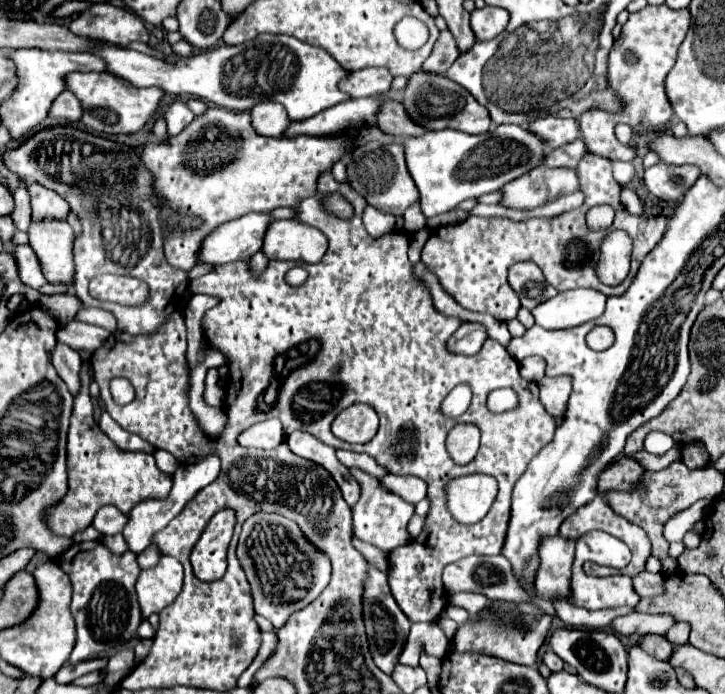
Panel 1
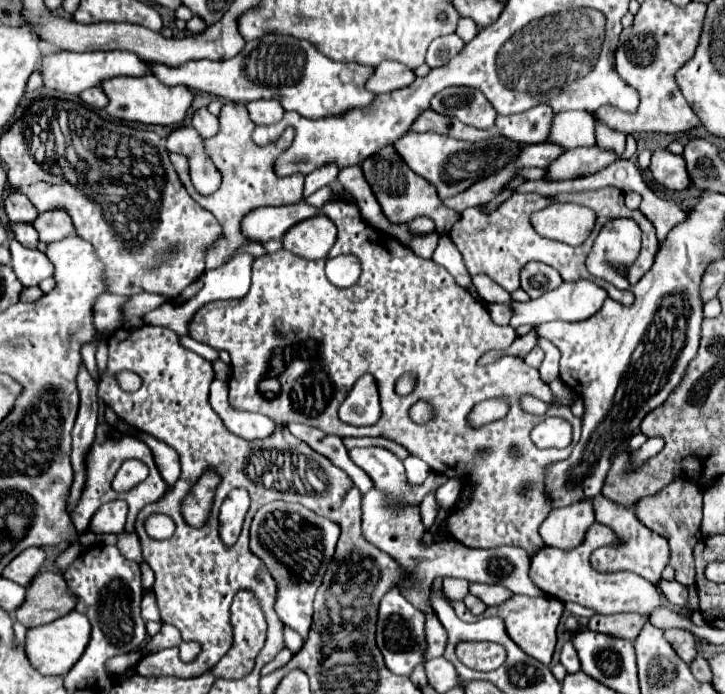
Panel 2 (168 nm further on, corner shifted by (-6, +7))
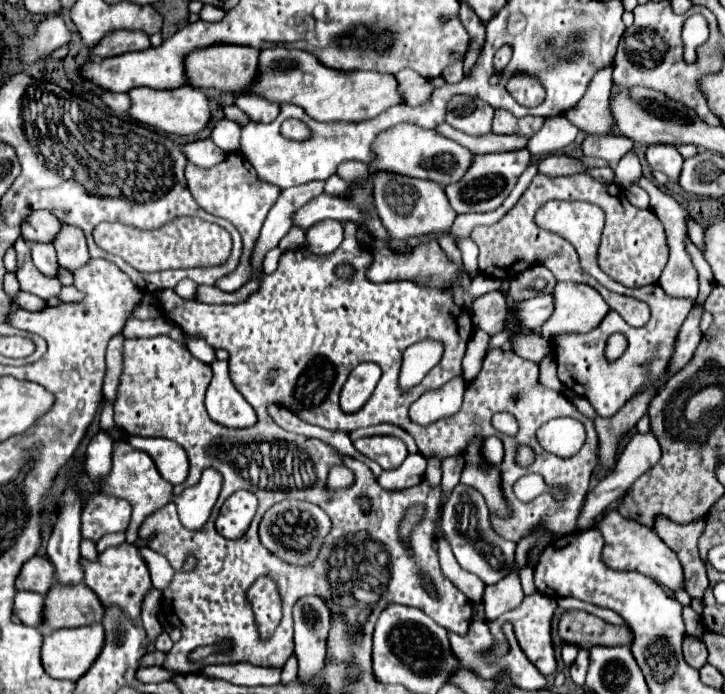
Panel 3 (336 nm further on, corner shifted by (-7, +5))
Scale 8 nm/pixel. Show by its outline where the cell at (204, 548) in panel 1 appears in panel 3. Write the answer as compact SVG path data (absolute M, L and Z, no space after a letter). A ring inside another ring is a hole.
M252 491L232 493L224 501L220 515L216 519L218 533L226 539L240 539L246 533L252 517L256 513L256 505L258 505L258 499L256 499L256 495L252 495Z

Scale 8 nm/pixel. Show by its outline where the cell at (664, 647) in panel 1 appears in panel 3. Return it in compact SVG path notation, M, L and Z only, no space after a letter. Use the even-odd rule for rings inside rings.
M686 635L684 643L682 643L682 651L684 651L684 659L690 667L700 669L700 667L706 665L708 651L706 651L706 645L700 639L694 639L694 637Z

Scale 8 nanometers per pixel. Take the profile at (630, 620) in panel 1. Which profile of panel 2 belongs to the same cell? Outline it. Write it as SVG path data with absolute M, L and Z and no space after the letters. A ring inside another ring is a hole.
M617 613L617 615L595 615L589 619L587 629L597 631L597 633L605 633L611 637L619 637L619 639L627 639L627 641L635 641L639 629L643 627L645 617L637 615L637 613Z

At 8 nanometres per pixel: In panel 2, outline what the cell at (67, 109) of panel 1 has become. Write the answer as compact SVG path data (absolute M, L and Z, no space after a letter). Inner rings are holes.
M93 87L93 89L83 91L83 93L81 93L81 101L83 101L87 107L95 109L95 111L101 111L101 109L107 107L107 95L103 93L101 87Z

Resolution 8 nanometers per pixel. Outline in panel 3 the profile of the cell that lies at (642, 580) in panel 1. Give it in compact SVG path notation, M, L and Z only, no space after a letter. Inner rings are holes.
M686 605L684 611L682 611L682 615L684 615L684 623L686 623L686 633L700 639L700 635L702 635L704 629L700 629L700 617L698 617L698 613L690 605Z

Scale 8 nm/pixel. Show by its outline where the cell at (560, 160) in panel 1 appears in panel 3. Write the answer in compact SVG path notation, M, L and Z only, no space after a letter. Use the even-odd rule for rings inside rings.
M528 149L520 151L508 151L508 153L490 153L490 155L480 155L474 159L472 167L468 169L468 175L460 179L460 183L448 185L444 191L448 195L448 201L456 213L468 213L468 211L494 211L496 207L502 205L502 201L510 195L514 189L518 177L524 173L524 169L532 163L532 155Z

